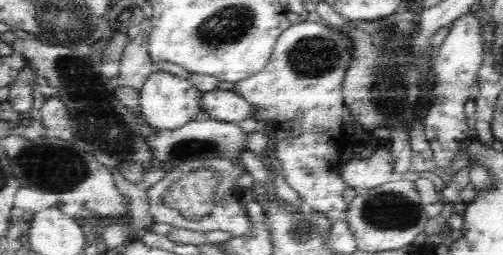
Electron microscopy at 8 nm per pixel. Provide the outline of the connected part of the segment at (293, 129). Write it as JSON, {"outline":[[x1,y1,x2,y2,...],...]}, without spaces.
{"outline":[[300,21,290,24,278,37,272,55,262,71,248,79,235,82,232,91,238,93,246,102,256,108,256,120,270,120,277,143,276,157,282,164,281,174,288,185,310,207,334,223,346,219,347,203,342,198,342,191,347,187,341,176,341,151,349,139,343,133,343,114,346,108,342,93,343,81,350,67,351,41,340,28,330,27,322,21]]}

